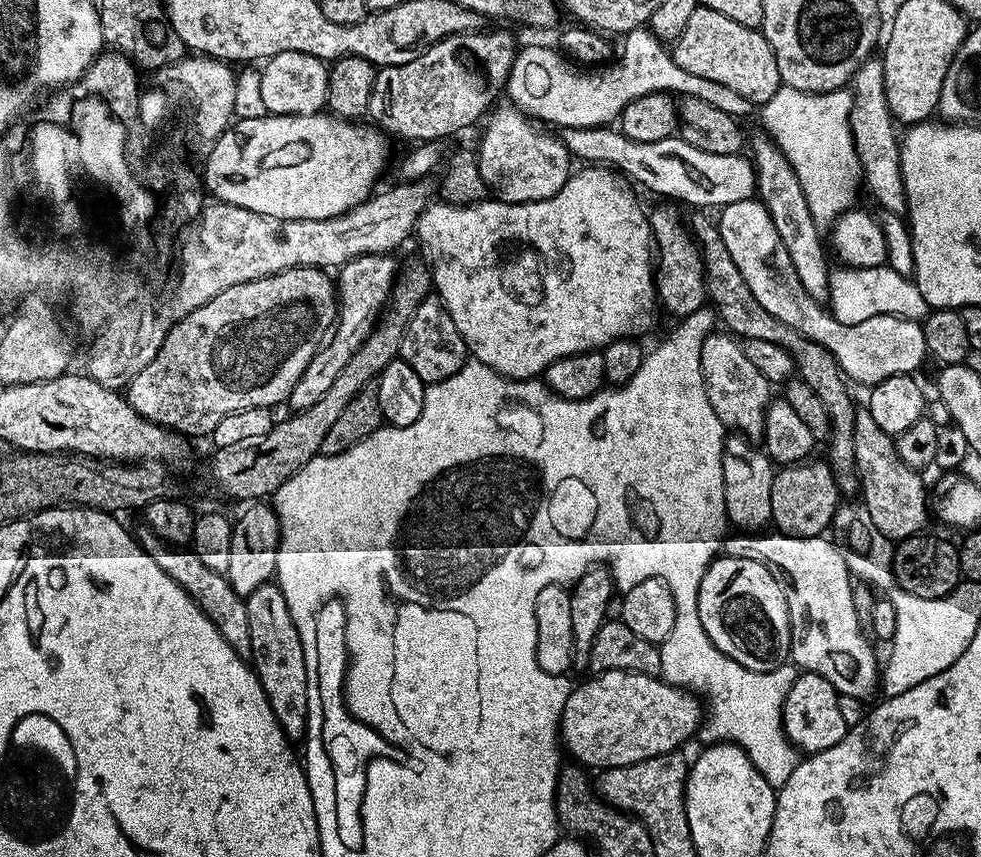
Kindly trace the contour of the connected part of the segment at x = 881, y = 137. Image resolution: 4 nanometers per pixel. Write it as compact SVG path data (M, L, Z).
M869 58L864 65L856 71L855 76L850 81L850 91L852 93L852 109L850 110L850 130L854 138L856 153L860 158L860 170L862 173L863 187L868 187L868 192L881 205L886 212L907 213L908 203L904 193L904 175L900 165L900 140L897 125L892 119L890 110L886 106L886 86L884 85L884 61L880 58Z

